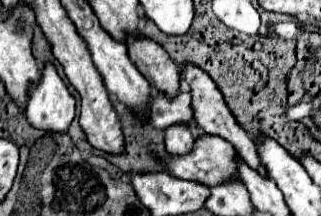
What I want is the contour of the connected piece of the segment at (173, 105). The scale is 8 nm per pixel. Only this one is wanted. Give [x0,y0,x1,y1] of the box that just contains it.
[149,92,197,130]

